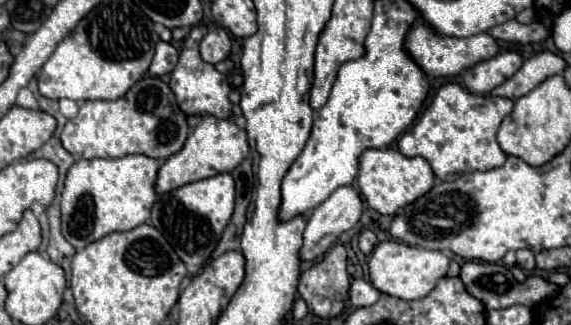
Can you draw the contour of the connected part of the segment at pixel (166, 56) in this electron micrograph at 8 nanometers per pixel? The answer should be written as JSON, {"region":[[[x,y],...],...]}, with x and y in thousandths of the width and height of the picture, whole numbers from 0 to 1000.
{"region":[[[278,126],[275,145],[271,145],[271,175],[264,188],[261,225],[264,231],[292,231],[292,225],[299,225],[303,206],[310,200],[310,175],[313,175],[313,163],[299,132]]]}

